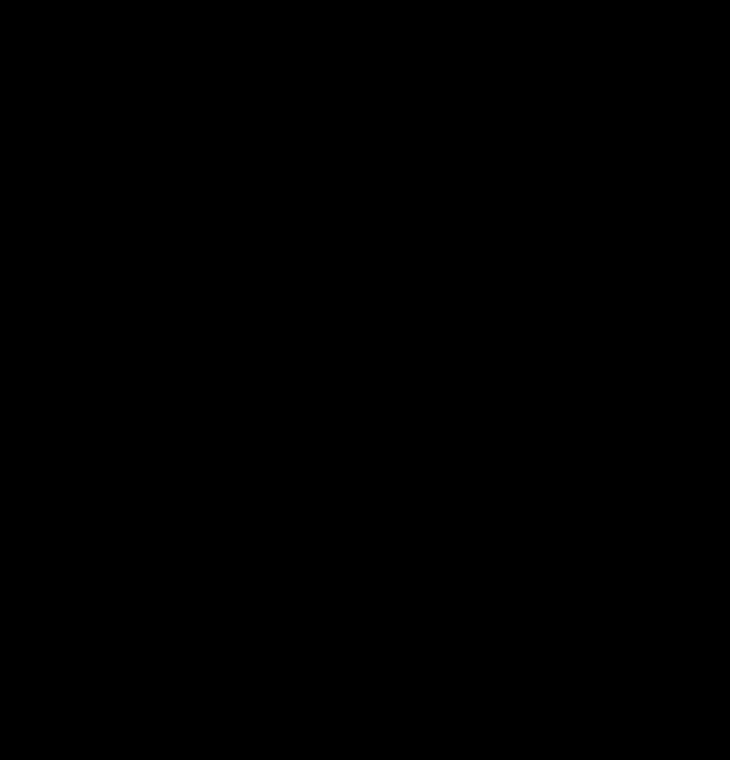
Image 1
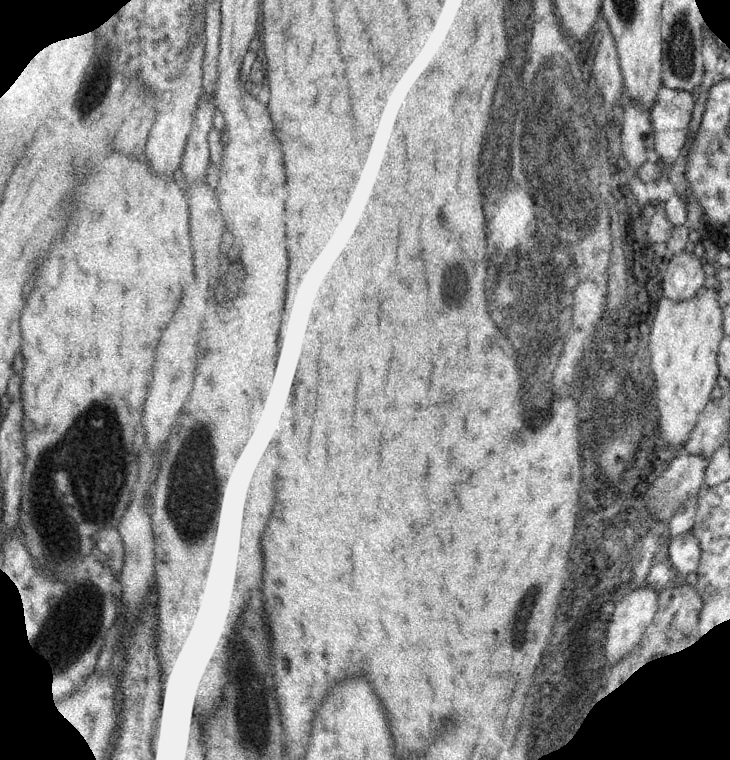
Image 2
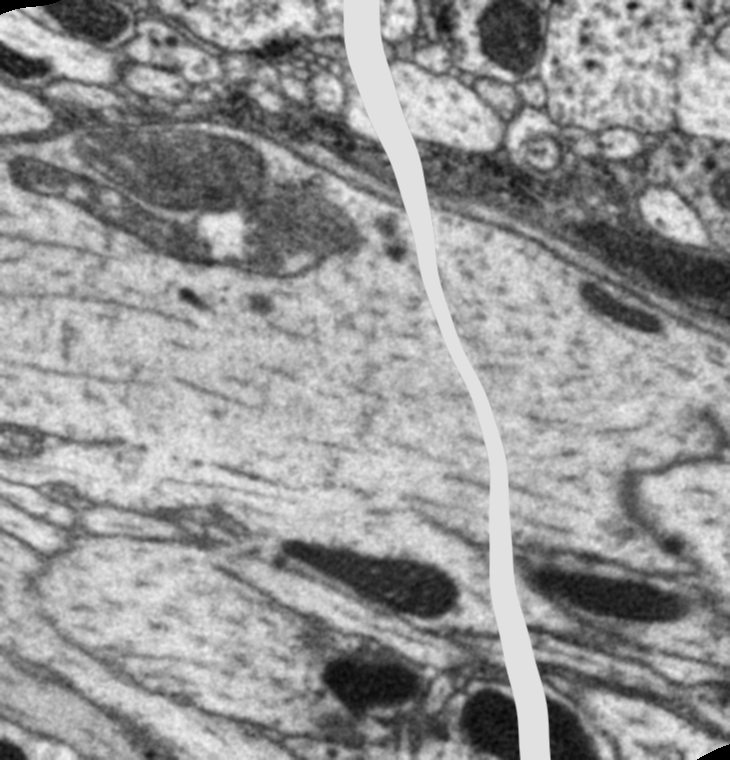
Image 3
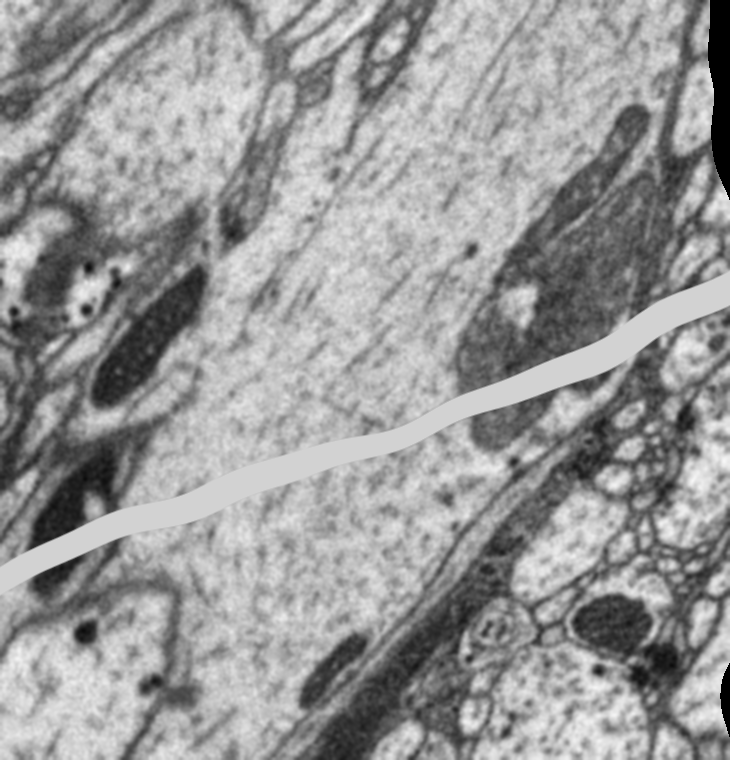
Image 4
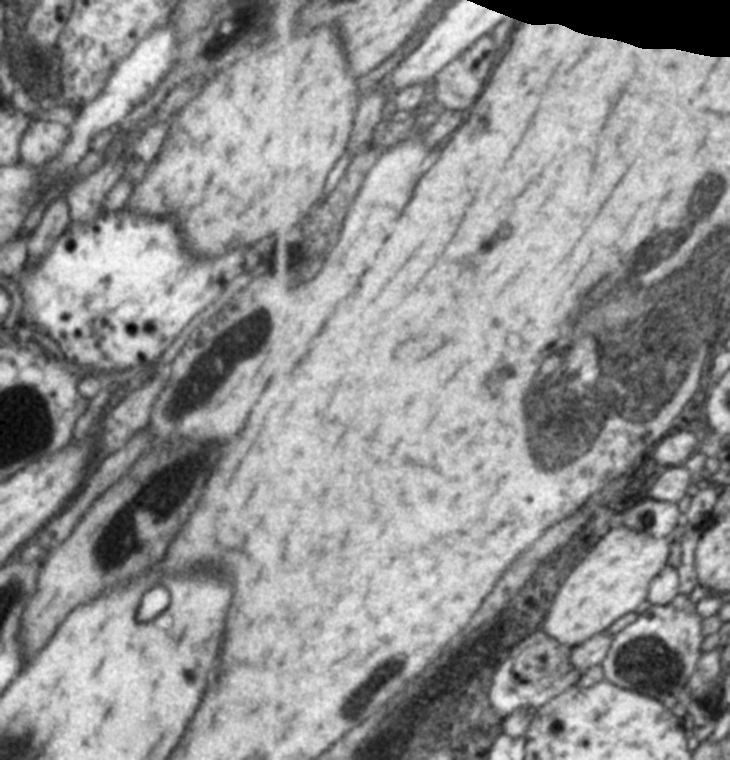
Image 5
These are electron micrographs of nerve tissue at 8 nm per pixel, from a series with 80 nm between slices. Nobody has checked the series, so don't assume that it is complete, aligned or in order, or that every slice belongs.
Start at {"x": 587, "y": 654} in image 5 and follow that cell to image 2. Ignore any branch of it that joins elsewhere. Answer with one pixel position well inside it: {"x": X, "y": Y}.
{"x": 711, "y": 433}

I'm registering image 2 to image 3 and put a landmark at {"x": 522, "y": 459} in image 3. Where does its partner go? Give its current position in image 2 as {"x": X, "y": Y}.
{"x": 349, "y": 552}

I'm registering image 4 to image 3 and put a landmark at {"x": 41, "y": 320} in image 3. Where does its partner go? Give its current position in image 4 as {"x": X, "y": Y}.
{"x": 493, "y": 105}

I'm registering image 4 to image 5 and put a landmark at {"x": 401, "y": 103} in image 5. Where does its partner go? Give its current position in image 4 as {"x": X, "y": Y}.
{"x": 323, "y": 62}

